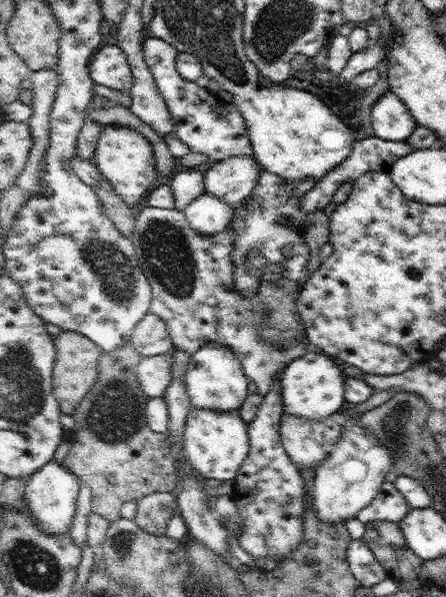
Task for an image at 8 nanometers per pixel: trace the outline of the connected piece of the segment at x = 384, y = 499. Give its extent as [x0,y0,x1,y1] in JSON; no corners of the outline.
[356,481,410,523]

